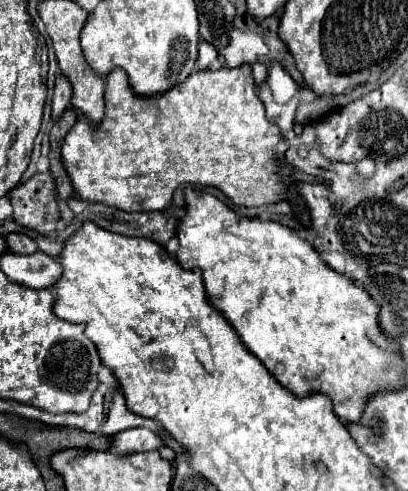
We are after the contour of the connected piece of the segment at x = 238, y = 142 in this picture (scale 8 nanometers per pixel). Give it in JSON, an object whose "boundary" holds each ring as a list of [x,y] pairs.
{"boundary":[[[241,65],[235,69],[223,67],[217,71],[211,69],[203,69],[203,71],[195,71],[191,73],[183,83],[171,87],[169,91],[161,93],[161,95],[153,95],[153,97],[143,97],[143,95],[135,95],[135,91],[129,85],[127,73],[123,69],[113,69],[107,75],[107,85],[105,85],[105,117],[99,125],[91,125],[91,121],[83,115],[77,117],[75,127],[69,129],[69,133],[65,135],[63,147],[61,147],[61,159],[63,159],[63,167],[71,179],[73,189],[77,191],[81,201],[93,201],[93,203],[103,203],[109,207],[117,207],[123,211],[161,211],[171,203],[171,195],[173,189],[181,183],[199,183],[199,185],[211,185],[221,189],[235,205],[247,205],[247,207],[259,207],[259,205],[267,205],[267,203],[277,203],[281,199],[285,199],[285,177],[279,175],[279,161],[283,159],[283,153],[287,149],[287,143],[283,141],[279,127],[269,123],[265,117],[265,107],[259,101],[257,93],[255,93],[255,81],[251,75],[251,65]]]}

